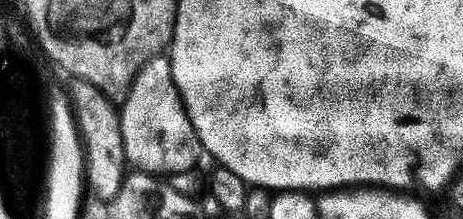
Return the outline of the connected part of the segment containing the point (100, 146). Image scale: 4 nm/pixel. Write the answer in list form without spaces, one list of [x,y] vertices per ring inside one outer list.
[[[80,80],[72,83],[72,114],[76,121],[77,133],[84,151],[84,181],[88,189],[93,189],[98,199],[113,198],[119,192],[121,181],[127,173],[123,132],[118,107],[101,91],[89,82]]]

